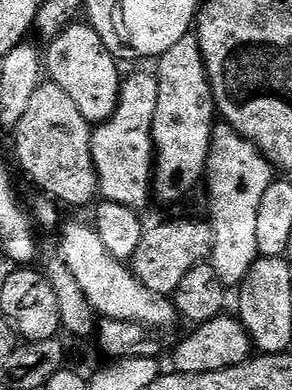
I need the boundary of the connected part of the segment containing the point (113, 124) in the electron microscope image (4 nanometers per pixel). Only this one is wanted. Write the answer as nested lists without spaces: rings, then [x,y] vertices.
[[[154,73],[151,74],[131,74],[122,79],[119,87],[119,103],[117,108],[113,112],[113,116],[109,120],[98,123],[94,127],[91,135],[91,151],[93,152],[93,164],[95,165],[95,171],[99,177],[99,194],[108,202],[116,202],[117,204],[125,204],[129,208],[133,208],[137,211],[144,209],[143,205],[147,201],[152,201],[153,198],[153,167],[155,164],[155,141],[151,138],[153,132],[153,116],[157,112],[157,96],[159,95],[159,79]]]

